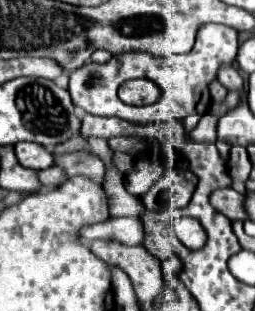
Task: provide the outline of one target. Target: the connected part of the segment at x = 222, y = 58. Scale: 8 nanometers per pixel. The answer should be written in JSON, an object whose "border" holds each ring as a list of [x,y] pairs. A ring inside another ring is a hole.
{"border":[[[205,24],[197,30],[195,46],[189,54],[173,54],[169,58],[157,58],[149,52],[125,52],[123,56],[111,56],[109,62],[97,64],[89,62],[87,66],[71,72],[69,94],[75,106],[83,108],[95,116],[117,116],[131,124],[153,124],[181,120],[189,114],[205,112],[209,108],[209,84],[217,80],[223,66],[235,62],[235,52],[239,46],[237,30],[223,24]],[[131,78],[149,78],[161,90],[163,96],[157,104],[147,106],[119,106],[117,88]]]}

